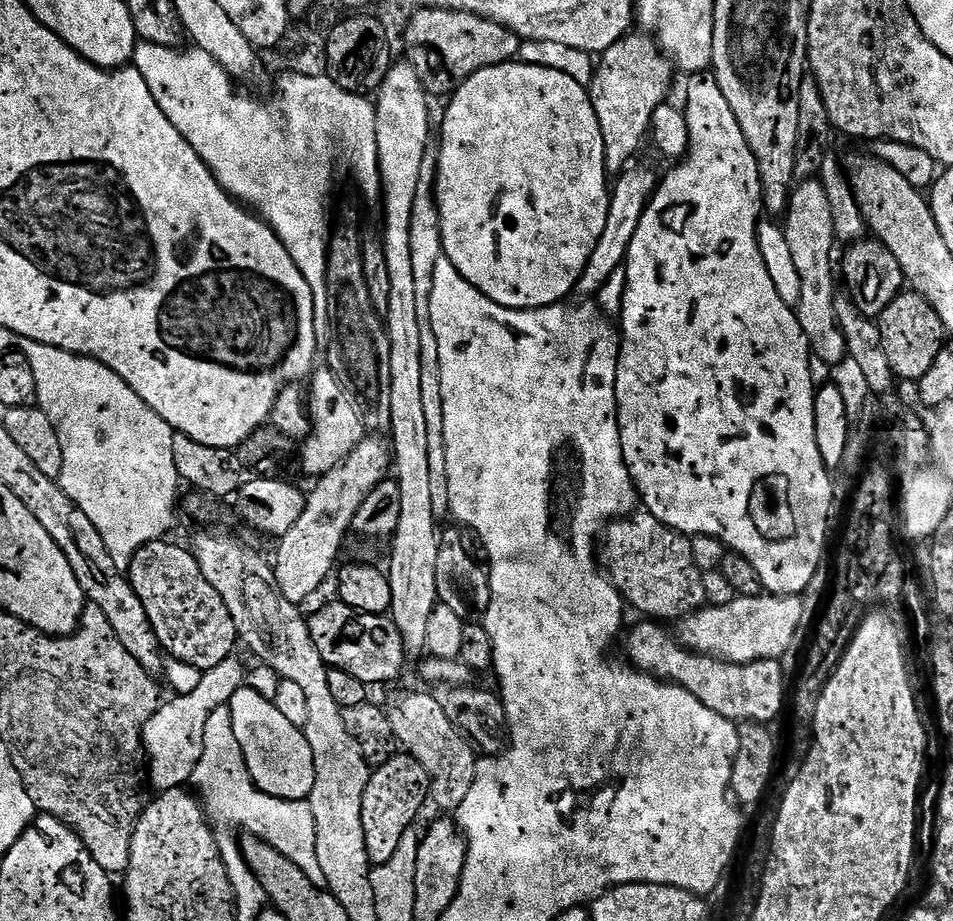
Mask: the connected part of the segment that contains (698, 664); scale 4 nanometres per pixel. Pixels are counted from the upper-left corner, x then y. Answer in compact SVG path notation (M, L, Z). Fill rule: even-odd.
M651 618L641 619L641 624L636 624L632 629L627 629L624 640L623 655L635 667L647 670L651 675L667 680L669 684L677 684L682 690L694 694L702 706L707 706L709 710L714 710L714 714L722 714L722 718L733 722L743 722L752 720L756 724L765 726L771 725L771 720L776 720L780 716L780 711L784 708L784 668L780 660L755 660L749 664L730 664L727 660L721 660L719 656L710 656L706 652L693 651L690 647L685 647L674 635L671 627L657 622Z

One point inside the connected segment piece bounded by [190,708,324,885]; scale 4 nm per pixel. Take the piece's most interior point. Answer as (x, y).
(222, 778)

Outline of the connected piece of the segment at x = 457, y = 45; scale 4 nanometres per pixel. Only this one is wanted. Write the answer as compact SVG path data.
M418 8L411 13L404 32L407 63L418 74L429 97L451 97L454 88L448 85L448 72L456 82L470 78L478 70L515 61L520 54L520 36L488 17L458 9Z

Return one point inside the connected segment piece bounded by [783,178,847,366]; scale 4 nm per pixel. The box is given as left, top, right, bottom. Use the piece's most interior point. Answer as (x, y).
(808, 223)

